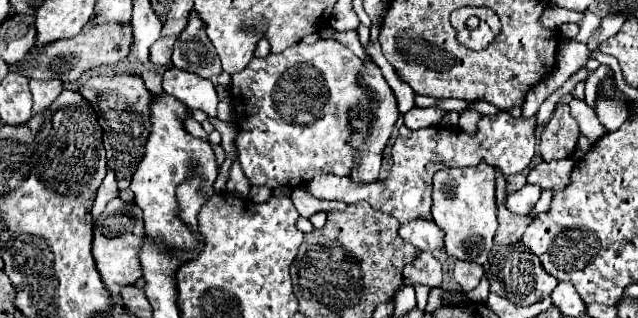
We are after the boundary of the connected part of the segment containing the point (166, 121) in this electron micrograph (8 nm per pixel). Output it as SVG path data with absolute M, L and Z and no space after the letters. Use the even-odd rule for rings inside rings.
M151 94L151 134L145 146L145 156L131 180L131 190L135 192L135 204L143 210L147 242L163 246L175 252L187 252L199 248L199 238L191 228L179 220L177 210L177 186L183 184L195 172L201 180L201 190L205 198L213 194L213 184L217 178L217 158L211 144L203 138L195 138L185 130L185 120L189 116L183 102L171 98L169 94Z

